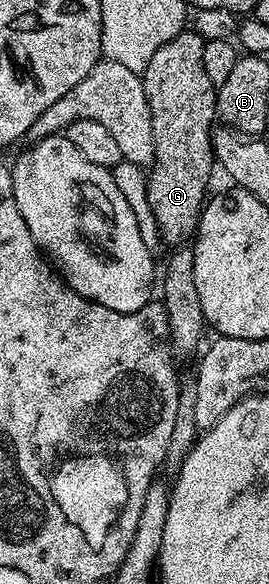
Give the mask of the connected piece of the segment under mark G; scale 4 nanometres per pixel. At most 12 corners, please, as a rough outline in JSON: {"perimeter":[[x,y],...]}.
{"perimeter":[[178,34],[141,75],[154,161],[151,218],[193,239],[216,167],[218,91],[200,34]]}

